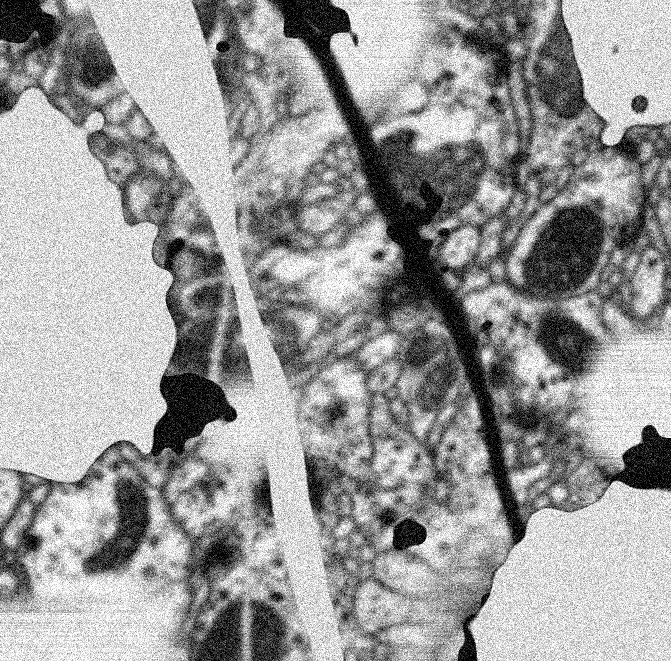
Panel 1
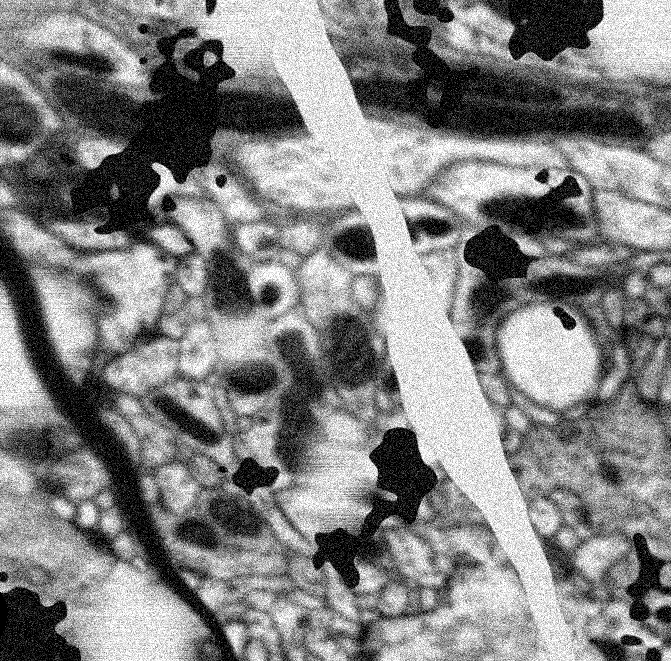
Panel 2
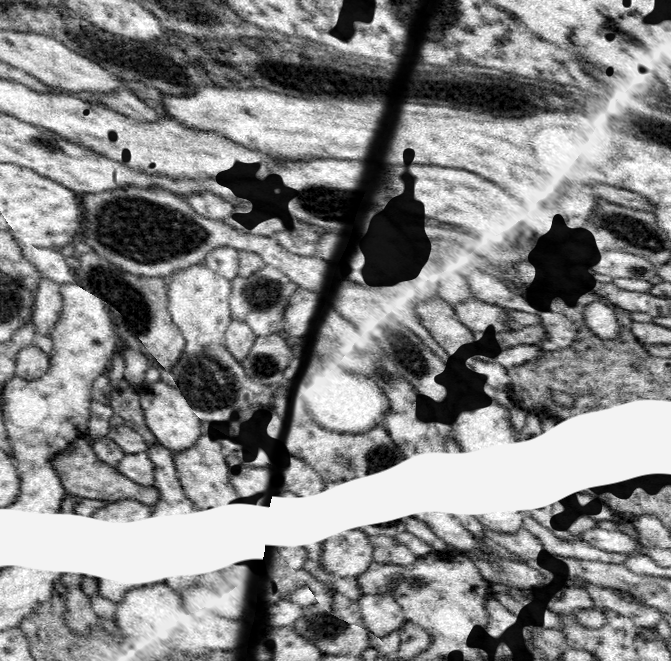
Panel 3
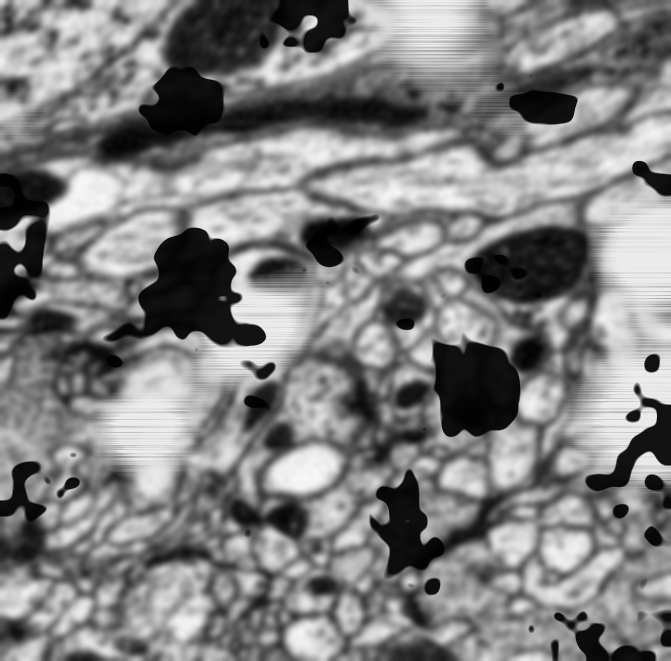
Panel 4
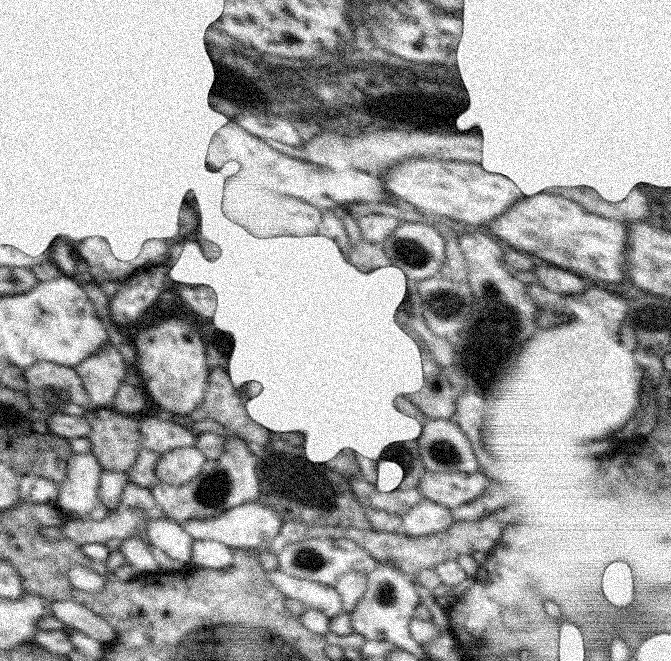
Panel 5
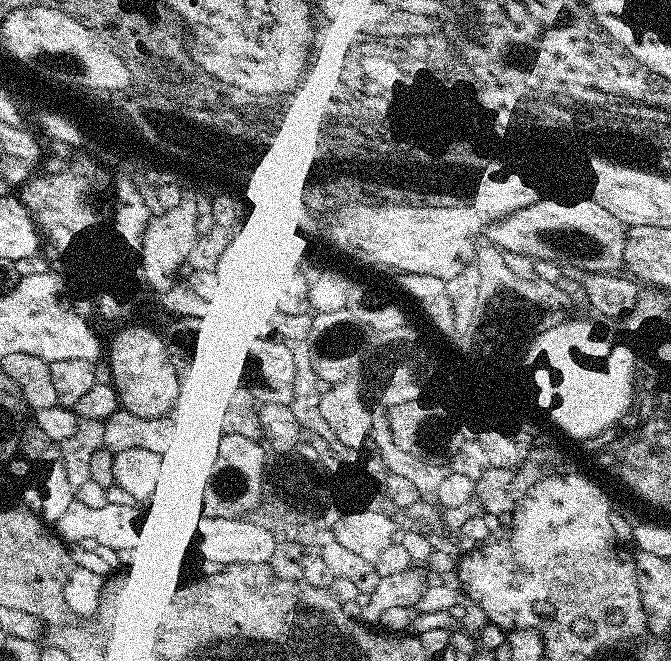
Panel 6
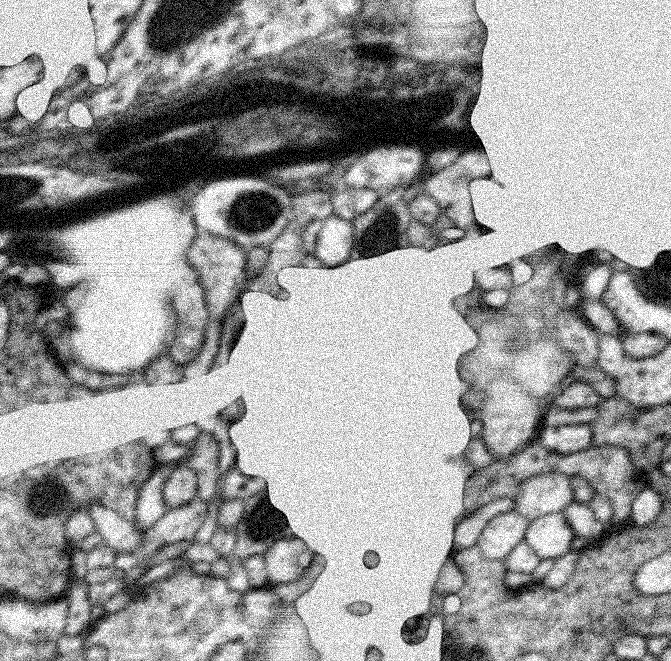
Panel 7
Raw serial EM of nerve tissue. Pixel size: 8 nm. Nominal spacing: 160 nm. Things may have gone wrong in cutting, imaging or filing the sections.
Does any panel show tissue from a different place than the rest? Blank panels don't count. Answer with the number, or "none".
1

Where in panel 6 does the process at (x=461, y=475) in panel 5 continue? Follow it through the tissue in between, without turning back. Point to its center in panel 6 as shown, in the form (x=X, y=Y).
(x=506, y=446)

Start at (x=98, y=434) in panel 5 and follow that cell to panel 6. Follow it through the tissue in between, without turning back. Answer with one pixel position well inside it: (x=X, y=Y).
(x=90, y=435)

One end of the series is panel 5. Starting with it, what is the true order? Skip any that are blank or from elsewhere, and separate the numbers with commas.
5, 6, 2, 7, 4, 3

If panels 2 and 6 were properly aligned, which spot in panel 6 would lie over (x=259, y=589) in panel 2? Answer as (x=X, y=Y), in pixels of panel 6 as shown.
(x=341, y=523)

